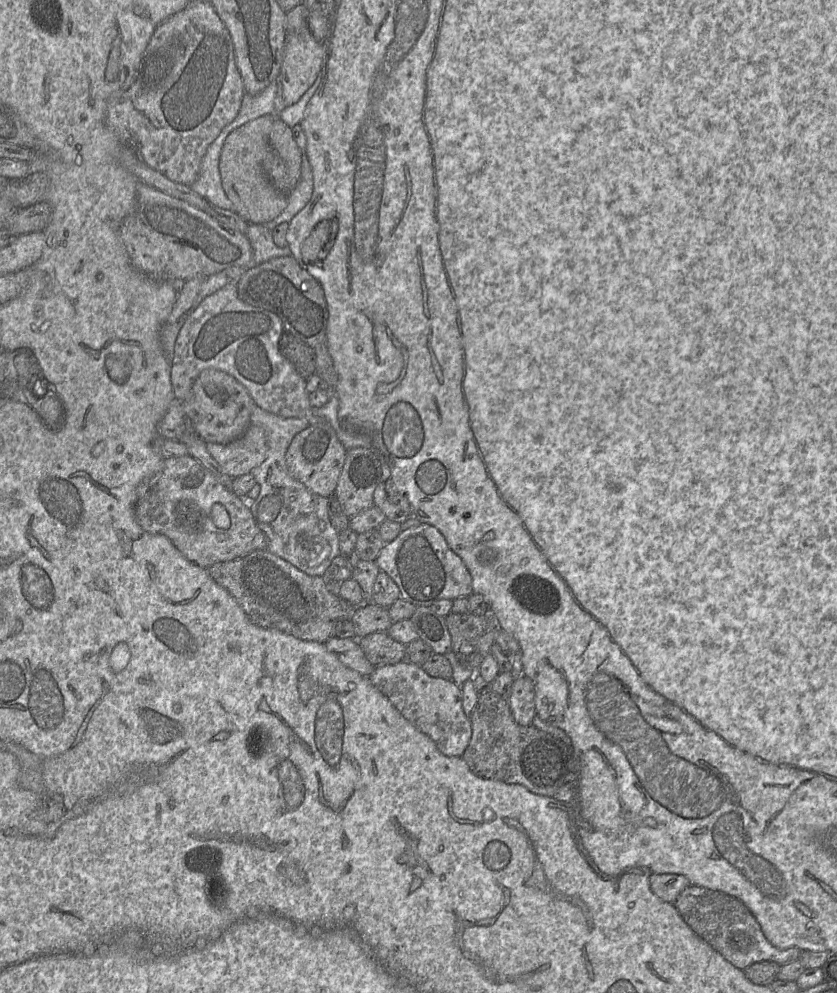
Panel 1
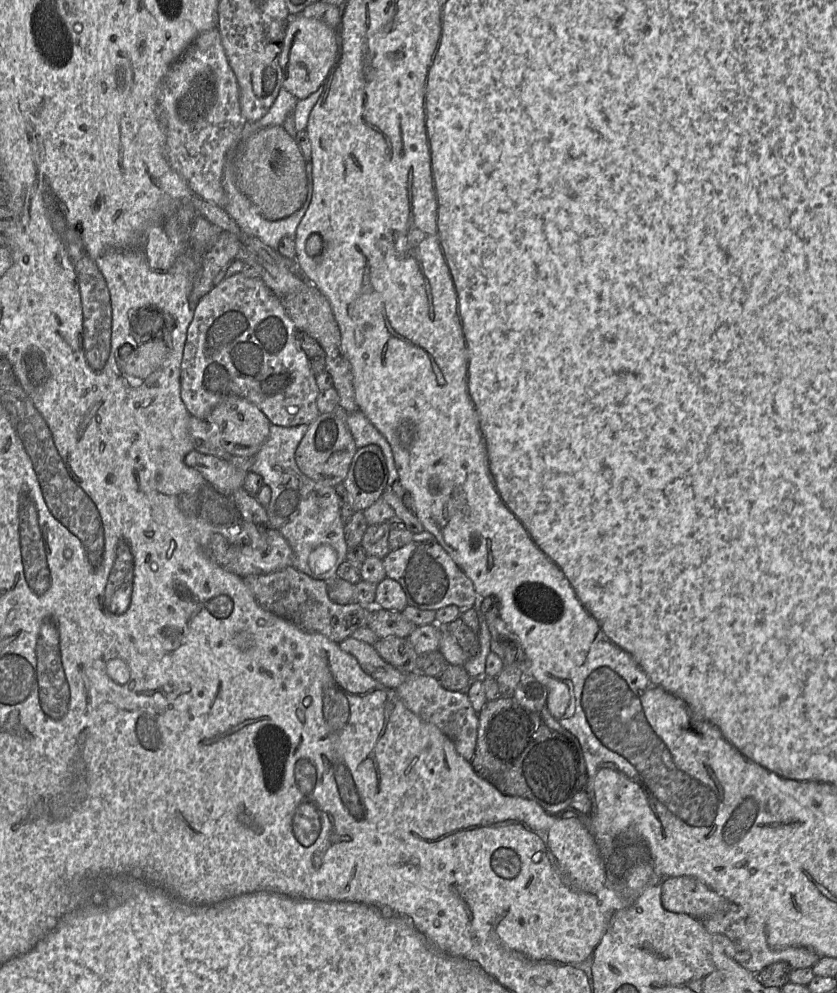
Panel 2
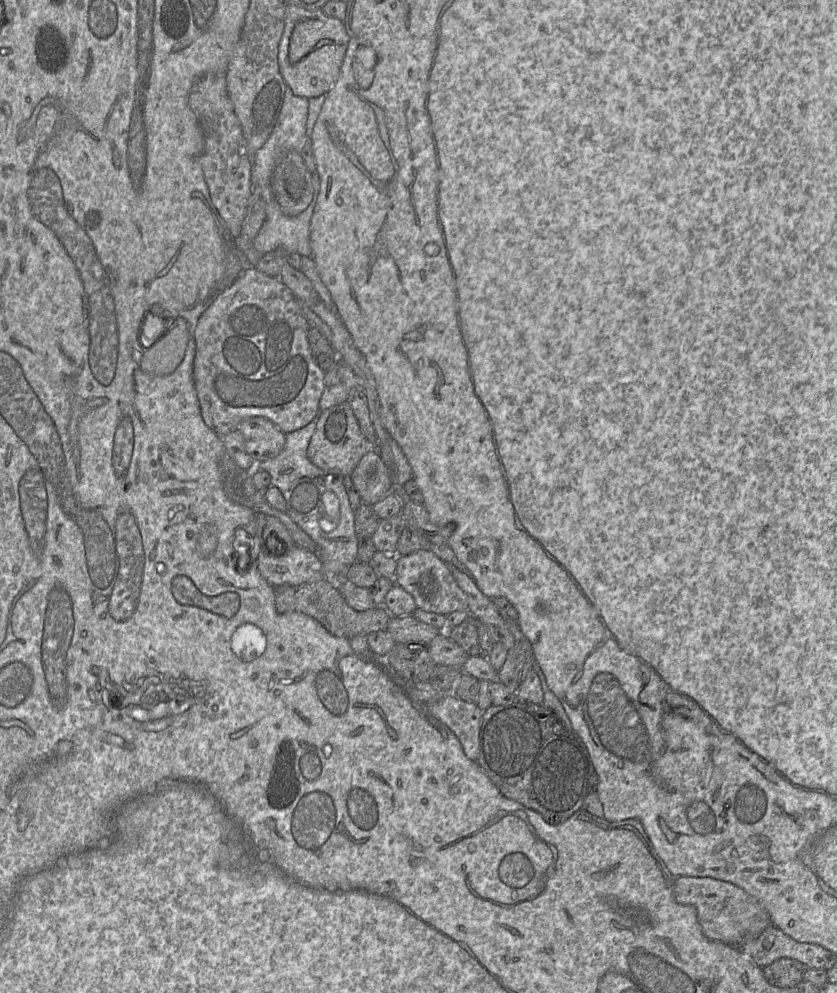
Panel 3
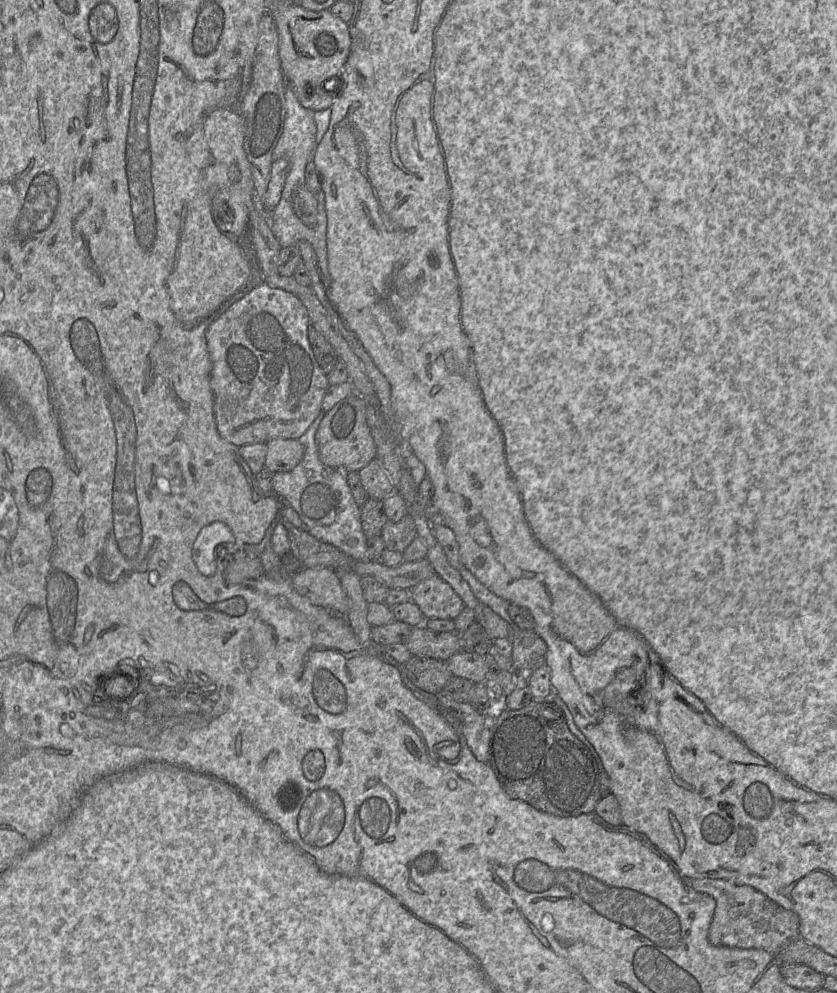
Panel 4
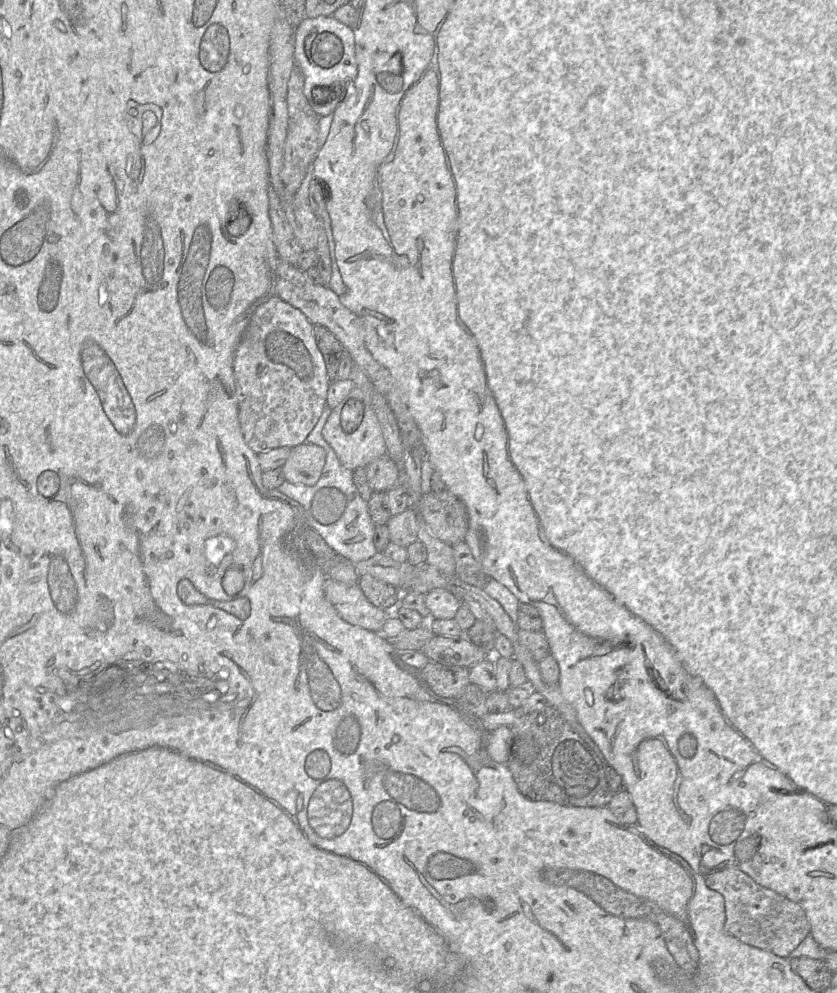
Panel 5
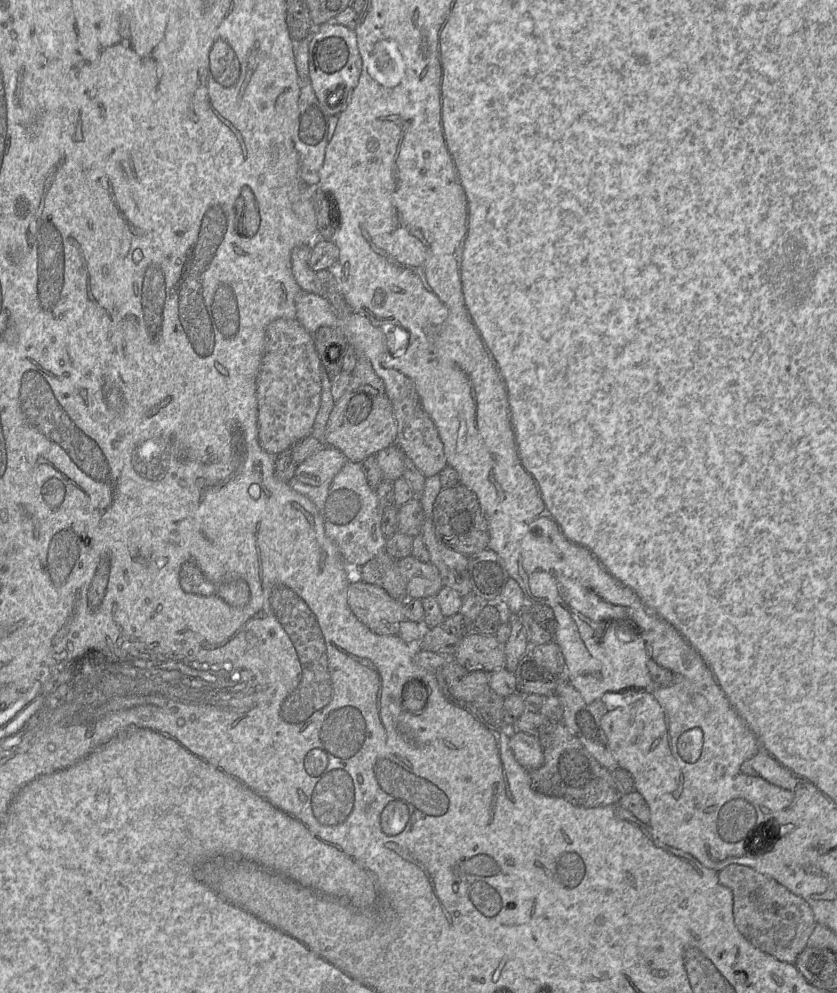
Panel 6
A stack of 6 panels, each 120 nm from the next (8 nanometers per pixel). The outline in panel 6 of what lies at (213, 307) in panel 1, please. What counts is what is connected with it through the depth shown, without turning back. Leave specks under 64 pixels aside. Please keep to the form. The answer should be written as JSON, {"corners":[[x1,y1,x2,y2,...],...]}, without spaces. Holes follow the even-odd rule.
{"corners":[[279,318,267,326,256,385,258,441,264,451,278,455,311,435,321,400,320,359,312,334,296,319]]}

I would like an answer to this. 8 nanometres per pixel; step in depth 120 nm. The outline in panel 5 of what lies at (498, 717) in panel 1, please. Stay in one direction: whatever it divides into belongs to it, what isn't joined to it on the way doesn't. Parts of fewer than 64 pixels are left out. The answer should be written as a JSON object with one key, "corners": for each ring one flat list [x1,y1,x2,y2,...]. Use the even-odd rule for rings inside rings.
{"corners":[[553,707,523,715,513,725,511,754,504,764,519,792,532,801,549,801,565,807,606,807,613,794,604,770,590,746]]}

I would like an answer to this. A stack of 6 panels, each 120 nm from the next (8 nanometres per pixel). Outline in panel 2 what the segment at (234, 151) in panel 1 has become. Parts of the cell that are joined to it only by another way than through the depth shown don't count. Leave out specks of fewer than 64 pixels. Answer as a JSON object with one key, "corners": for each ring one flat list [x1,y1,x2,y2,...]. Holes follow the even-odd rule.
{"corners":[[270,126,248,138,233,153,236,185,269,221,286,218,299,210,307,196,306,161,282,126]]}

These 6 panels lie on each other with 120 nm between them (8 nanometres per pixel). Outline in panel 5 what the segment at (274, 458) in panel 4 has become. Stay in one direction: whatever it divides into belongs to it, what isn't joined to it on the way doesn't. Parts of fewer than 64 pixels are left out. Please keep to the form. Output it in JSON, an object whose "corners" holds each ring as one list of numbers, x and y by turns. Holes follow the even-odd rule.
{"corners":[[303,443,291,448,290,455,281,469,288,482,312,486,320,479,325,462,326,452,322,447]]}

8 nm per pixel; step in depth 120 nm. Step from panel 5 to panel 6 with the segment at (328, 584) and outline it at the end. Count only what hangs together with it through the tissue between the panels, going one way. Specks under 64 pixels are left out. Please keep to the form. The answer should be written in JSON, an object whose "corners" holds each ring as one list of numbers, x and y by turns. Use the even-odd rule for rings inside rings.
{"corners":[[355,574,348,586,347,602,358,620,376,634,398,635,400,623,407,620,402,602,392,598,383,588,355,578]]}

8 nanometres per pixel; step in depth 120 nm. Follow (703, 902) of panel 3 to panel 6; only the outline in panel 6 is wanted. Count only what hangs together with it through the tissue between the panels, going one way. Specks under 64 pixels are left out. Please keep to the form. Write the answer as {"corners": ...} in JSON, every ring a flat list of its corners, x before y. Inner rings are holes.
{"corners":[[730,864,717,874,720,884,729,888,733,894,733,918,740,933,754,947,780,961,794,964,797,956,806,948,808,939,816,925,816,920,809,904,774,879,745,865]]}

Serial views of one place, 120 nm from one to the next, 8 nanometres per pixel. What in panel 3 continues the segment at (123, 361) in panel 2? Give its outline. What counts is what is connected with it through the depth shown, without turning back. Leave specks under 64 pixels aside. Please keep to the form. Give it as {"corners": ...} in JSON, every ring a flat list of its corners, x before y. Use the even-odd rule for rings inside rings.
{"corners":[[176,319,166,335,144,349,140,359,141,370,149,375,168,375,183,361,189,338,186,322]]}

